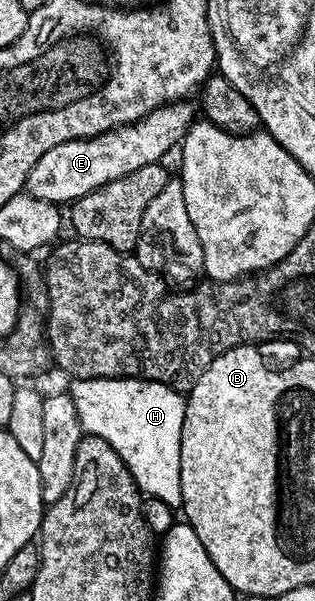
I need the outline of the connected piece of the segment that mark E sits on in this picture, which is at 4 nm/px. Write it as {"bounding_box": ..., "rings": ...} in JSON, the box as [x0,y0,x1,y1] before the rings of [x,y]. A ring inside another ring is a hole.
{"bounding_box":[26,101,194,205],"rings":[[[181,101],[179,103],[167,103],[165,107],[159,107],[150,112],[146,117],[142,117],[133,123],[127,123],[121,127],[112,127],[106,133],[95,135],[89,139],[75,139],[66,141],[62,145],[54,145],[54,149],[49,149],[38,157],[38,165],[30,169],[30,177],[26,184],[26,191],[35,198],[42,201],[55,203],[57,205],[71,205],[77,201],[83,201],[94,189],[104,187],[116,179],[127,179],[135,175],[138,169],[146,165],[154,165],[161,162],[168,150],[179,148],[184,141],[184,132],[192,126],[194,116],[192,116],[191,102]]]}

